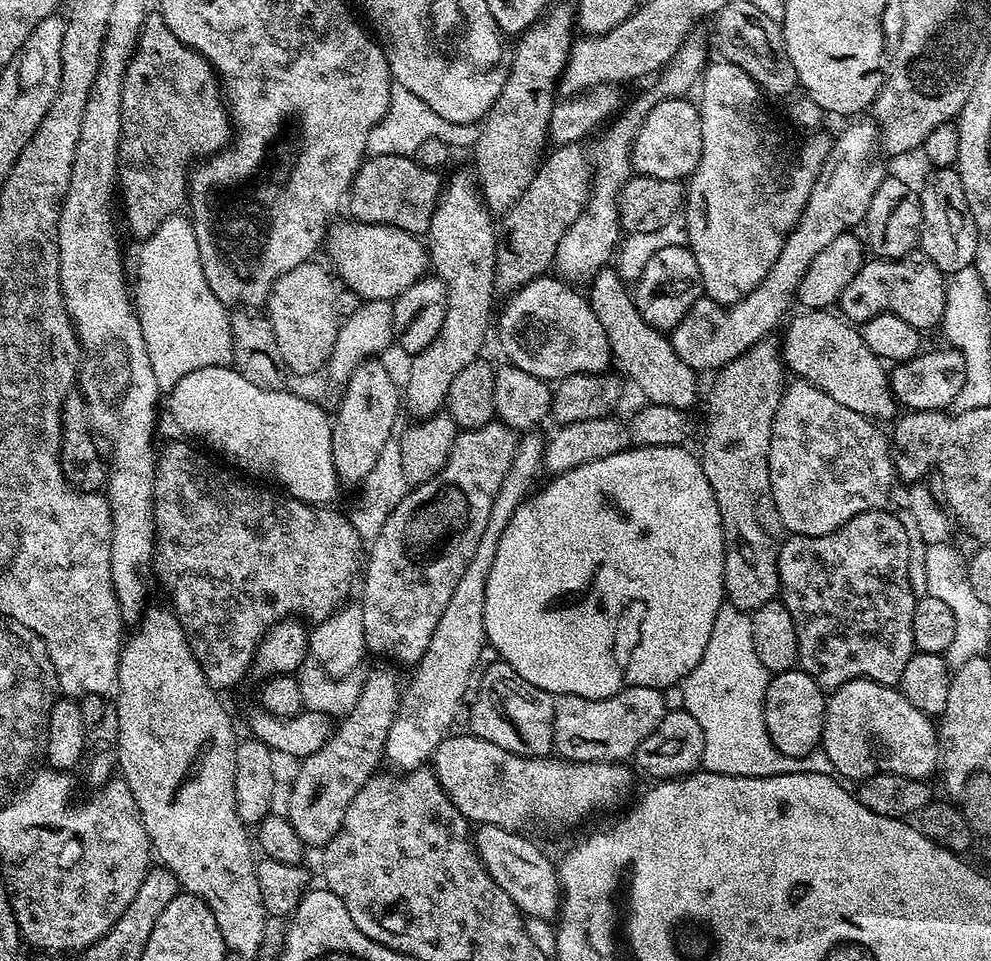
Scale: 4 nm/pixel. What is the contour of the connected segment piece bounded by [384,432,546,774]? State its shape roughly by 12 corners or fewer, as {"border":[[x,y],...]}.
{"border":[[525,433],[486,531],[401,691],[384,760],[431,761],[486,652],[486,578],[541,473]]}

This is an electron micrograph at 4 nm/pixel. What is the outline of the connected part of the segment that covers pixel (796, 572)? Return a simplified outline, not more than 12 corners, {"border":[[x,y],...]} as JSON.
{"border":[[894,511],[780,545],[799,667],[899,685],[918,594]]}

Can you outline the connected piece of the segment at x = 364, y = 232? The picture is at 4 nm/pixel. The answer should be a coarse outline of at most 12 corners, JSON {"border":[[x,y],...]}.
{"border":[[337,219],[326,252],[361,301],[393,301],[424,279],[419,235]]}

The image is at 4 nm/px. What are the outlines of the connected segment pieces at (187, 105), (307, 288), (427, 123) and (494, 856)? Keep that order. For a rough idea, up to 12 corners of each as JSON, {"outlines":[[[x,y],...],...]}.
{"outlines":[[[149,11],[118,196],[143,242],[234,135],[216,69]],[[309,262],[266,305],[285,369],[327,365],[342,319],[337,281]],[[393,83],[367,153],[413,157],[427,138],[476,144],[477,123],[451,123]],[[482,824],[474,843],[525,917],[555,921],[558,880],[544,852]]]}

